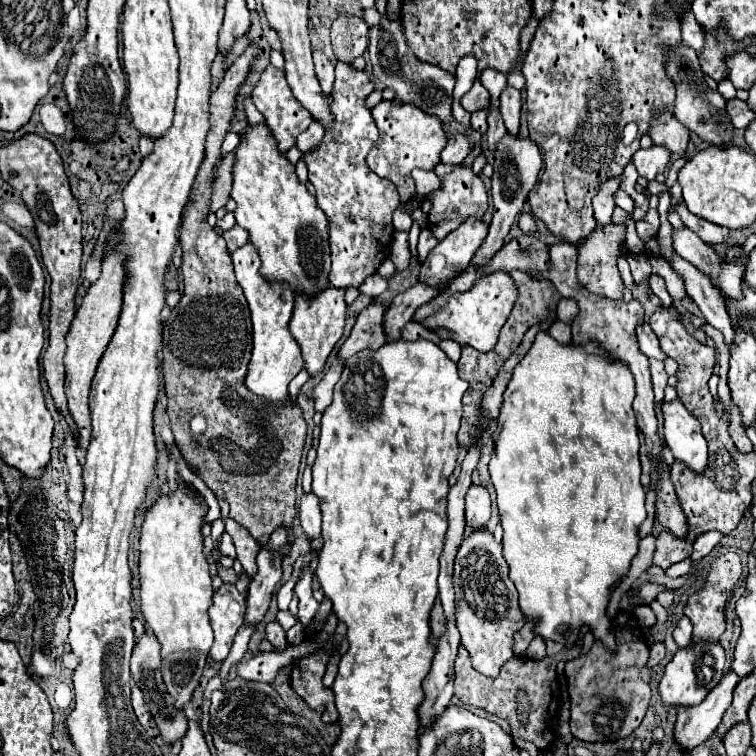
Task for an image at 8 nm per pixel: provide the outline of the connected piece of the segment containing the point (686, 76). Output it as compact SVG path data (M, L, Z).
M680 44L670 52L668 64L666 64L668 76L674 80L676 84L676 102L674 102L674 116L694 134L698 134L698 138L702 138L708 144L726 148L732 144L734 140L734 124L730 120L730 114L726 112L726 100L720 92L708 88L708 84L704 82L704 72L700 68L698 56L692 48Z

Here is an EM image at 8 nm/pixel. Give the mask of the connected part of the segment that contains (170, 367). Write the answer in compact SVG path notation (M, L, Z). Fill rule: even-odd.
M248 44L246 50L236 58L236 62L226 70L224 80L220 86L210 94L210 132L206 136L206 150L204 160L198 168L194 188L190 192L190 200L182 212L182 226L180 226L180 246L182 246L182 276L184 276L184 292L182 300L172 308L166 328L164 328L164 388L168 396L168 416L170 428L176 440L176 446L184 458L184 462L198 474L206 486L230 504L230 518L238 524L248 528L248 532L260 542L266 544L268 536L274 528L286 526L290 528L292 518L296 514L296 478L300 456L304 450L306 438L306 422L302 412L296 404L274 406L268 410L264 400L254 396L244 386L244 376L250 362L252 352L252 324L250 324L250 310L244 298L244 292L234 276L234 266L230 260L230 252L226 248L224 238L206 222L210 210L210 176L214 176L214 168L218 168L222 156L222 138L230 128L230 122L236 112L236 98L238 90L248 78L252 70L252 62L258 58L258 44ZM202 414L206 418L206 430L202 434L194 434L190 430L190 420Z

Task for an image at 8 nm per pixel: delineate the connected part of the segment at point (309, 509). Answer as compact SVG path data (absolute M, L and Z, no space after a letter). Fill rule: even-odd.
M310 492L304 494L300 500L300 508L298 508L298 516L300 516L300 526L306 534L306 538L312 542L316 538L320 538L322 532L322 516L320 516L320 506L318 506L318 498Z

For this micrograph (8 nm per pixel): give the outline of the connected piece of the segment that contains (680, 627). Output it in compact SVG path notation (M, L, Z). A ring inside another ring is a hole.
M682 618L674 628L674 640L680 648L686 648L692 642L692 622L688 618Z

